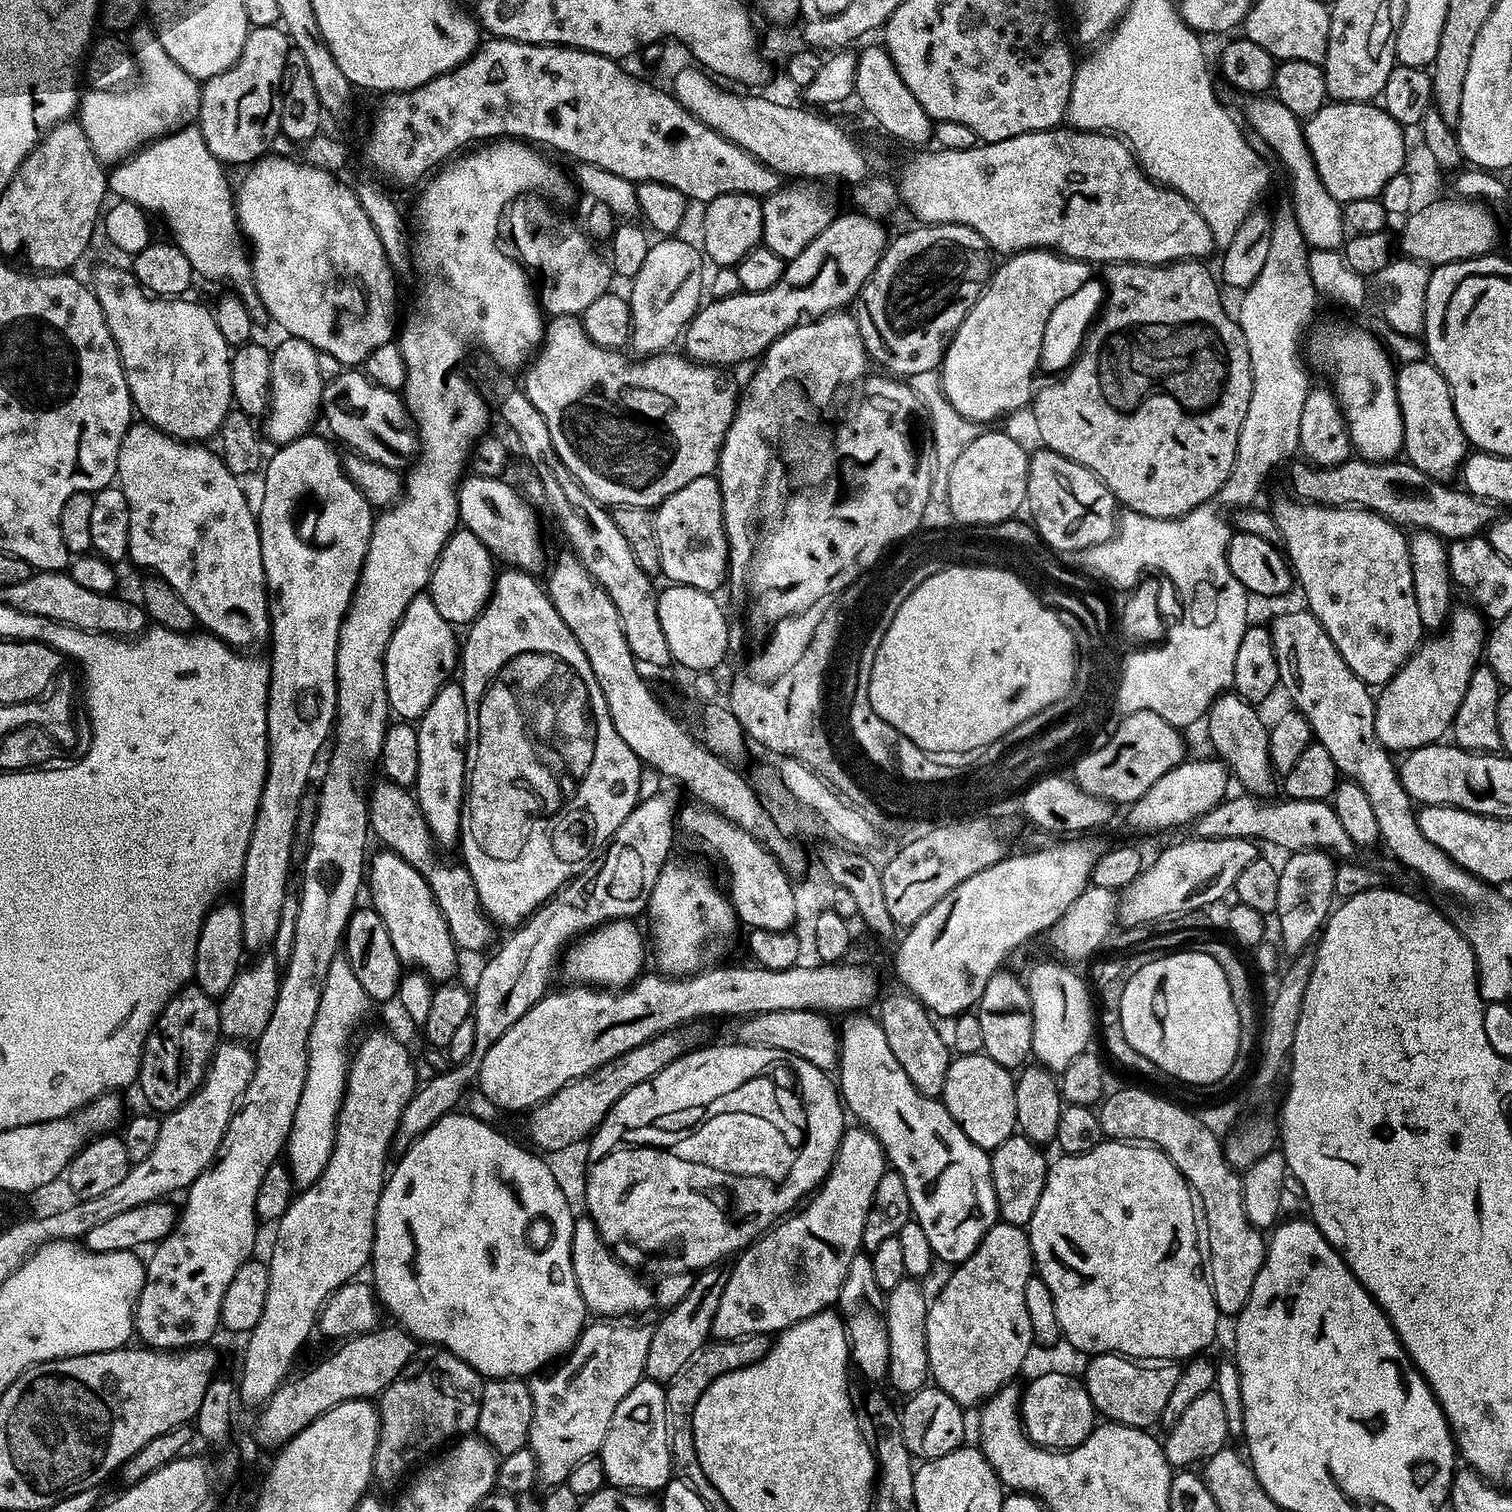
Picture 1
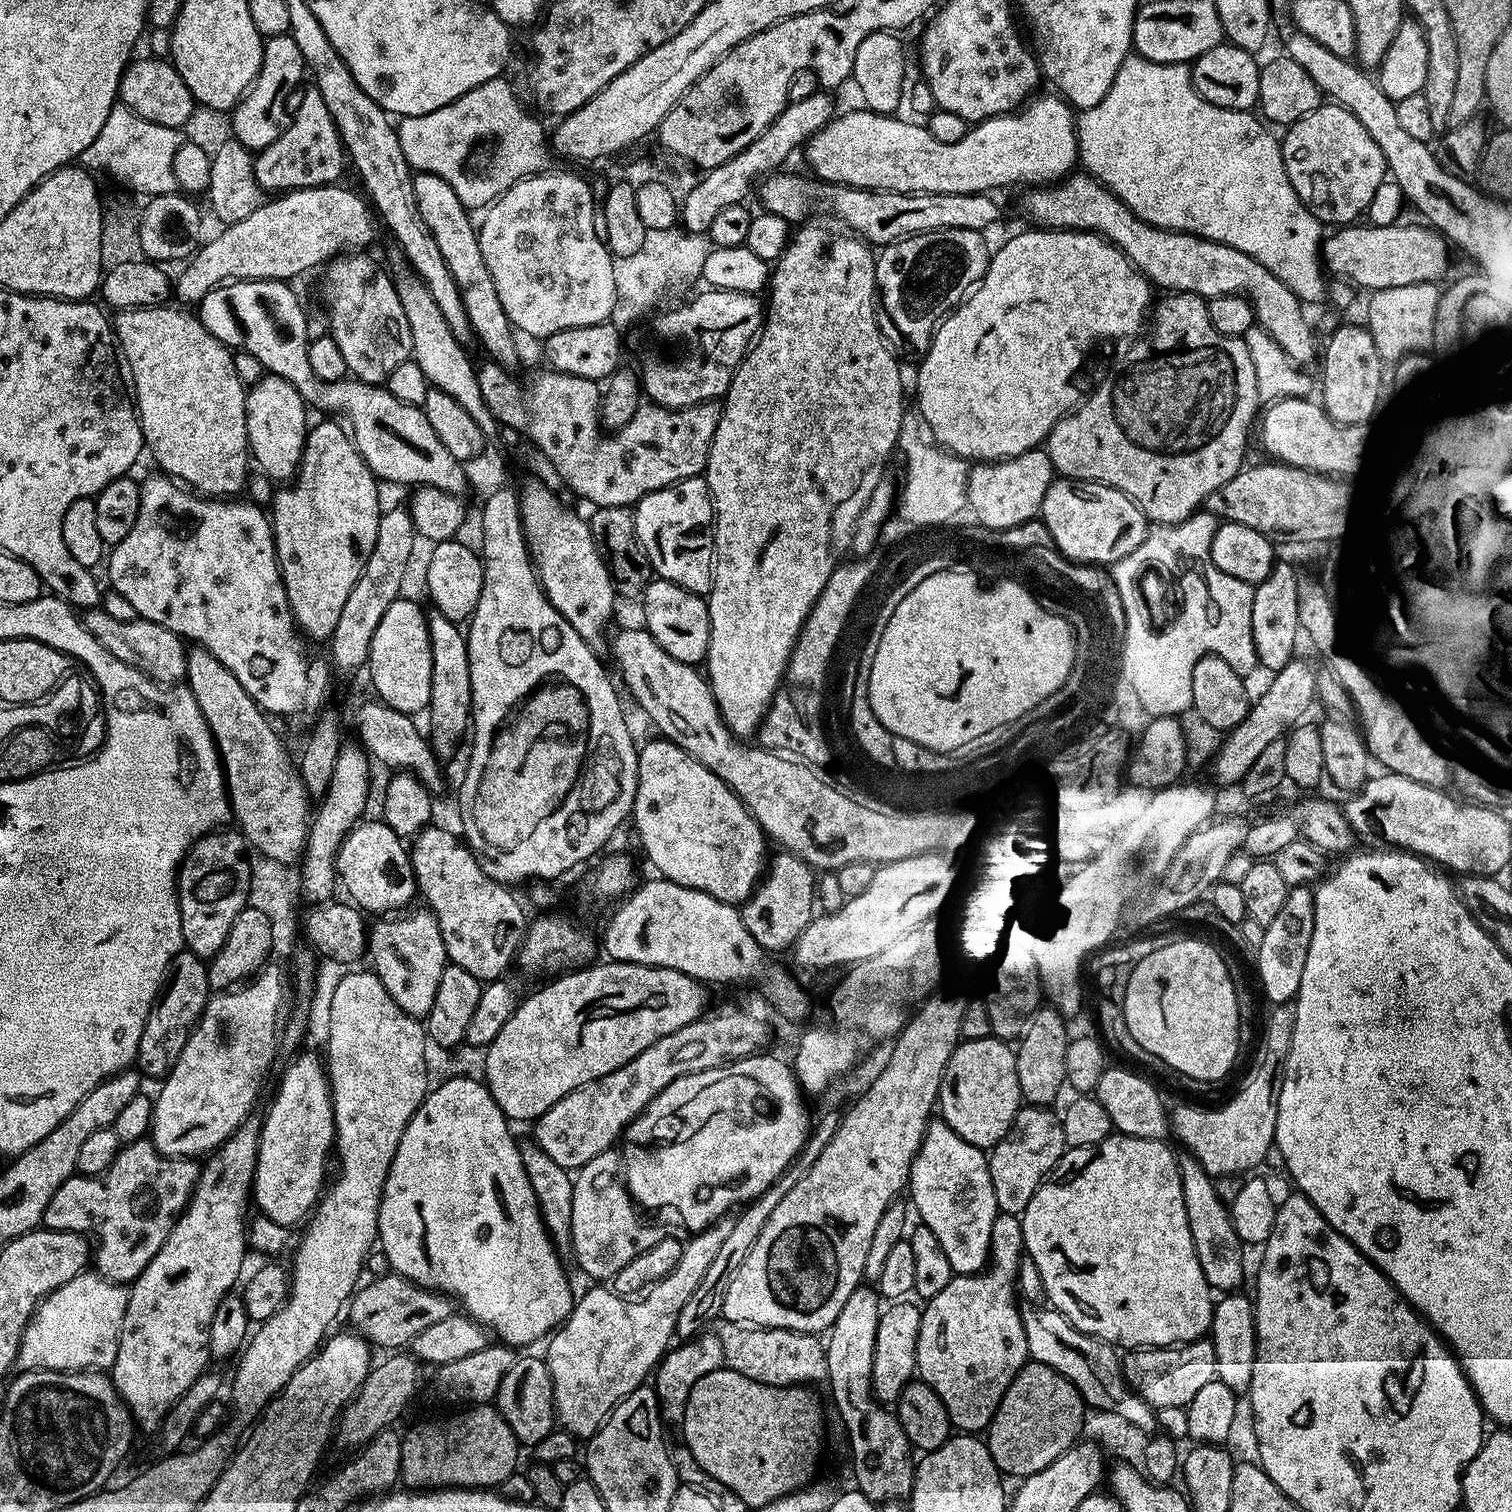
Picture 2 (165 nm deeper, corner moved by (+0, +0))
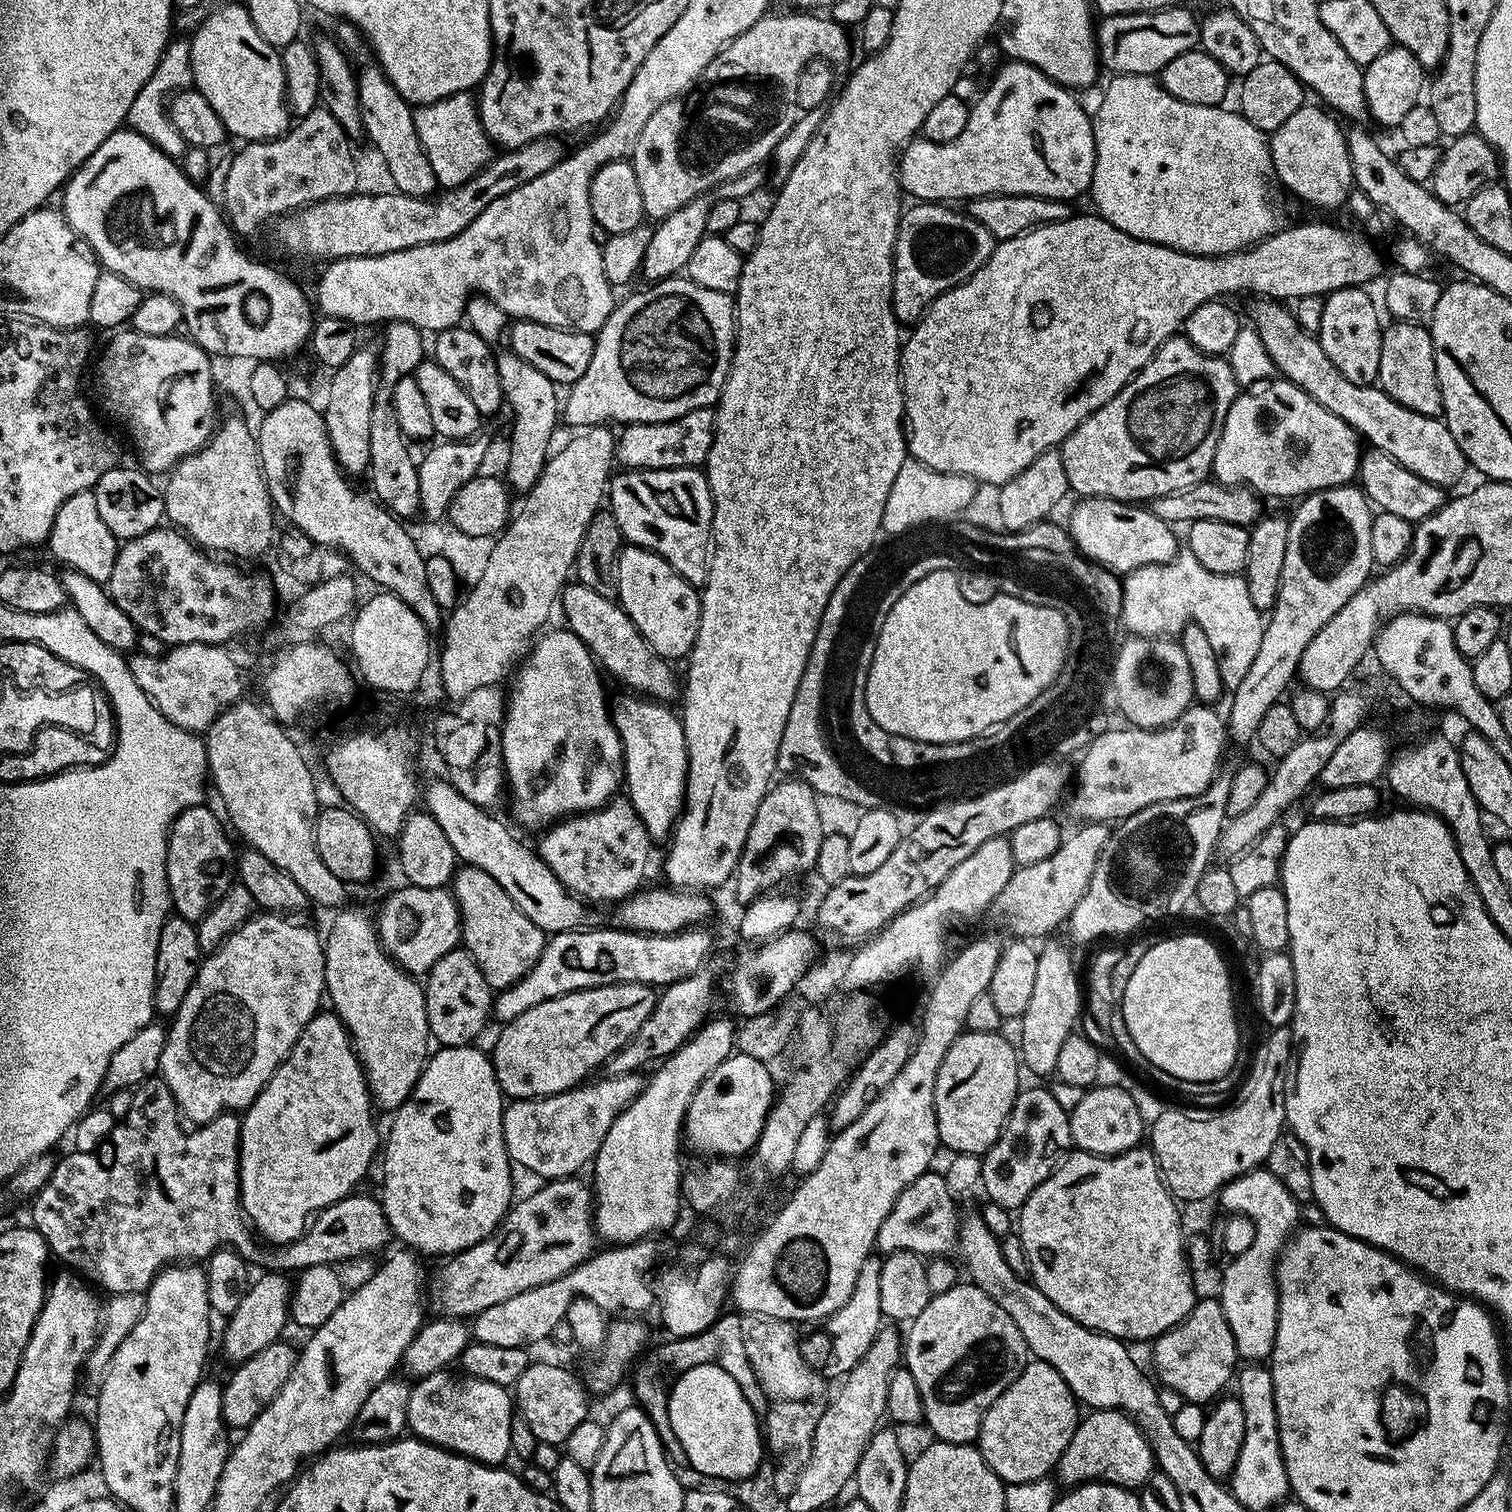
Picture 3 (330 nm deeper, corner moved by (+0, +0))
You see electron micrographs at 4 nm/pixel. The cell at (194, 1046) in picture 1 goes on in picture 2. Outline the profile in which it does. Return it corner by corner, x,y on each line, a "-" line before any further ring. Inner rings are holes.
182,950
166,970
160,993
156,995
156,1001
152,1004
146,1026
142,1030
142,1038
138,1042
134,1064
145,1077
163,1078
172,1071
172,1067
178,1062
178,1054
182,1054
182,1046
186,1046
188,1036
204,1013
209,999
207,963
194,953

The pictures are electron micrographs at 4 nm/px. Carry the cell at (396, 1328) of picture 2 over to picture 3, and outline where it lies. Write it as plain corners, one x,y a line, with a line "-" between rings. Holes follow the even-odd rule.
576,1178
553,1180
545,1183
545,1188
530,1193
525,1200
517,1199
491,1236
441,1263
444,1265
433,1276
431,1273
426,1284
426,1300
432,1303
436,1311
433,1313
444,1318
474,1318
497,1302
506,1302
514,1298
514,1294
522,1294
522,1290
530,1290
534,1286
542,1286
542,1282
554,1282
562,1278
592,1256
592,1243
598,1240
594,1231
594,1196
589,1185
587,1188
578,1181

